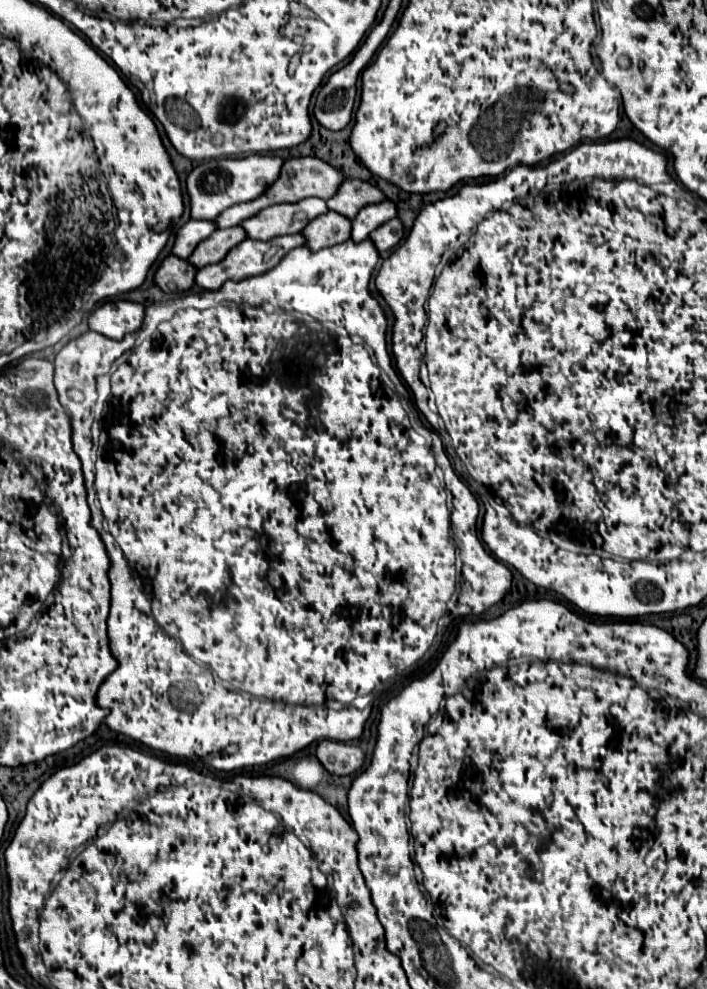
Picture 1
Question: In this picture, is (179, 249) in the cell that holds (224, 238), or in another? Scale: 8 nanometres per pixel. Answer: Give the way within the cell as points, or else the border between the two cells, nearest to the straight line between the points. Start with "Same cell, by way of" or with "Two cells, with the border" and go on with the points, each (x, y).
Two cells, with the border (187, 260), (198, 246), (198, 243), (207, 239), (215, 229)

